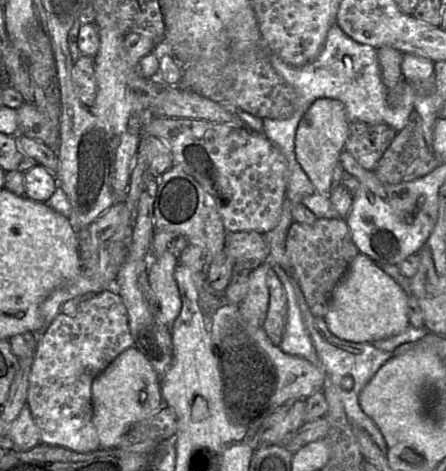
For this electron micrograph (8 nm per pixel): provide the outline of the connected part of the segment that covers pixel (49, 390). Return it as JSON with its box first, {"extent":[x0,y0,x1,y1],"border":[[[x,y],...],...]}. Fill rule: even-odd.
{"extent":[27,292,133,453],"border":[[[117,292],[67,302],[37,340],[29,375],[27,404],[40,435],[40,443],[76,453],[100,449],[93,424],[92,382],[122,352],[133,347],[127,310]]]}

